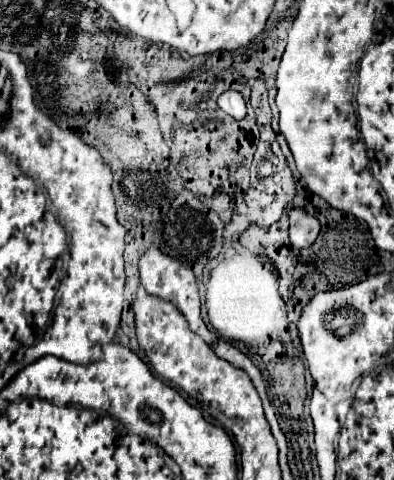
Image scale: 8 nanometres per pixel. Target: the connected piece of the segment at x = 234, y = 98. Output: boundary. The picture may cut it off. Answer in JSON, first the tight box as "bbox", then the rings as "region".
{"bbox":[218,90,246,120],"region":[[[228,90],[228,92],[220,94],[218,106],[220,106],[220,110],[224,110],[226,114],[230,114],[234,120],[242,120],[242,118],[246,116],[246,102],[244,102],[244,98],[242,98],[240,92]]]}

